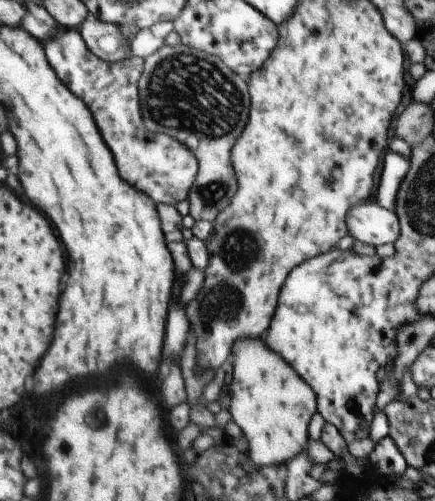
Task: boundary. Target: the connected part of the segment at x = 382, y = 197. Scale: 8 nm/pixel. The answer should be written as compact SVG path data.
M393 152L386 153L386 157L382 161L382 171L378 181L377 192L375 192L375 203L377 205L394 212L397 189L399 189L399 183L403 179L408 165L409 162L401 155Z

